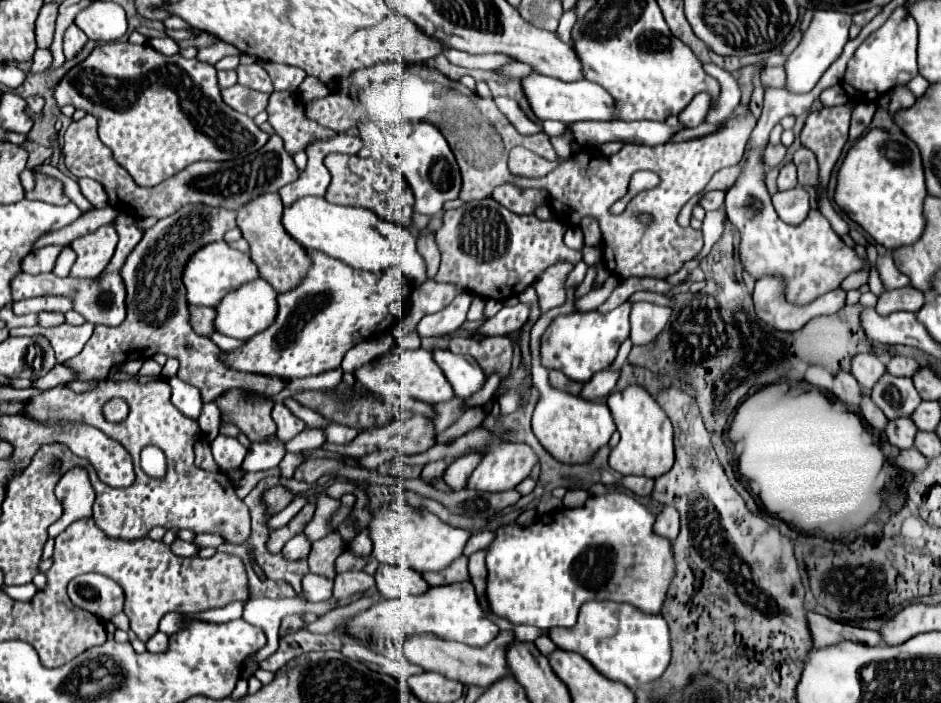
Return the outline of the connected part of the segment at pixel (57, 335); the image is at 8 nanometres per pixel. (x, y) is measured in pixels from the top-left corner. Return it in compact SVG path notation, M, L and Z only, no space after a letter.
M64 322L64 324L54 326L54 328L42 328L40 326L14 328L10 330L10 336L44 334L56 352L56 360L66 362L82 350L82 346L92 336L92 330L94 330L94 326L88 322L84 322L82 326L72 326L72 324Z

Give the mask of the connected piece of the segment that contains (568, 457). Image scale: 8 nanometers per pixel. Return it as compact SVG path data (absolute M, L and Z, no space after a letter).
M574 289L566 291L566 301L562 306L558 306L543 313L535 322L530 332L530 350L532 356L532 382L540 392L538 404L534 408L532 414L532 430L536 434L536 438L540 440L540 444L560 462L566 464L582 464L588 462L592 458L592 454L606 446L610 436L616 432L616 424L614 418L610 416L610 410L606 404L602 402L592 402L592 400L584 400L582 396L572 396L564 390L558 390L550 384L548 380L548 370L544 370L540 364L540 338L554 320L560 314L570 314L576 312L574 307Z

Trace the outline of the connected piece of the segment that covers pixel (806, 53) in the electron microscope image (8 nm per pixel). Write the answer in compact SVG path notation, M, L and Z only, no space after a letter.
M816 10L810 28L804 32L802 42L798 48L788 56L784 70L786 70L786 90L792 94L806 94L810 92L820 76L828 70L828 66L842 54L844 44L848 42L848 28L852 24L852 18L844 12L822 12Z

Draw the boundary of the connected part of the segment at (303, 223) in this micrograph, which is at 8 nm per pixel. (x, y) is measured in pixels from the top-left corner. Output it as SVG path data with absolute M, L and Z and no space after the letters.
M306 196L296 204L284 208L282 224L286 232L308 250L320 250L332 258L346 262L356 270L380 272L384 268L400 266L404 276L415 286L424 283L426 264L417 250L417 237L402 224L396 226L388 220L380 220L366 208L336 206L318 196Z

